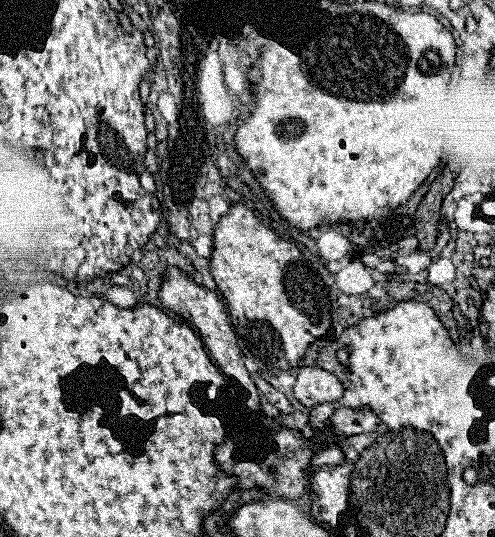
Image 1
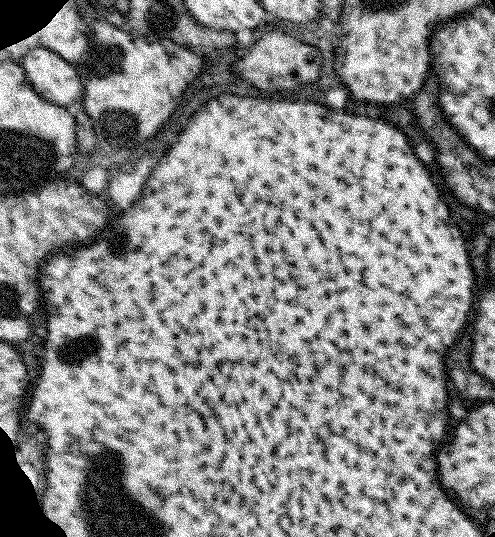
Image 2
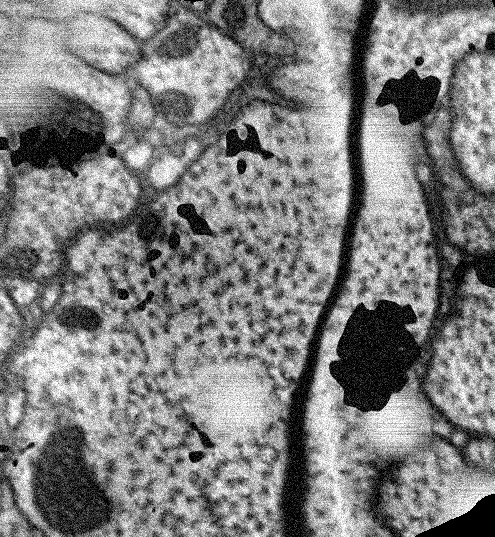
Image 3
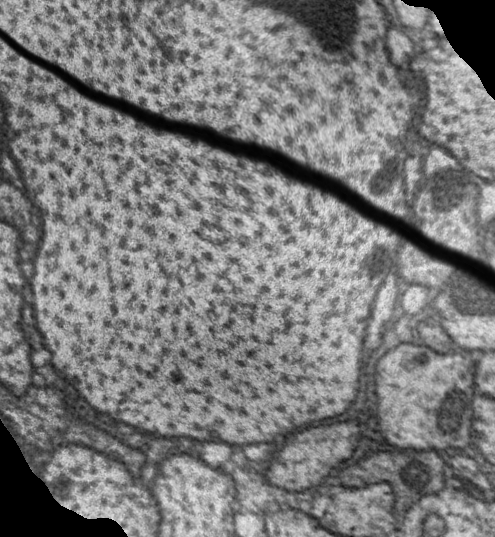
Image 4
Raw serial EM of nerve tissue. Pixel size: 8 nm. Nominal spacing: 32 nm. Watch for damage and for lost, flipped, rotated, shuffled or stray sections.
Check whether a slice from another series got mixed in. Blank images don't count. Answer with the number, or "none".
1

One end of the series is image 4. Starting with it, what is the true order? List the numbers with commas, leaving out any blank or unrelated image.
4, 3, 2

